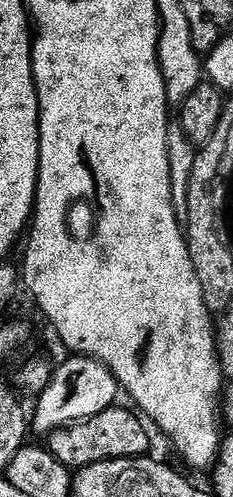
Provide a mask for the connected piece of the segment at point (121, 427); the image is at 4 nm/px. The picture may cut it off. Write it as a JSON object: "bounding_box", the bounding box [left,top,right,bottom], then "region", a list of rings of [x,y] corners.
{"bounding_box":[46,406,151,469],"region":[[[109,406],[93,417],[59,427],[46,436],[47,450],[69,469],[88,467],[110,459],[138,459],[146,456],[151,447],[151,439],[147,436],[148,424],[134,410],[126,411],[119,406]]]}

